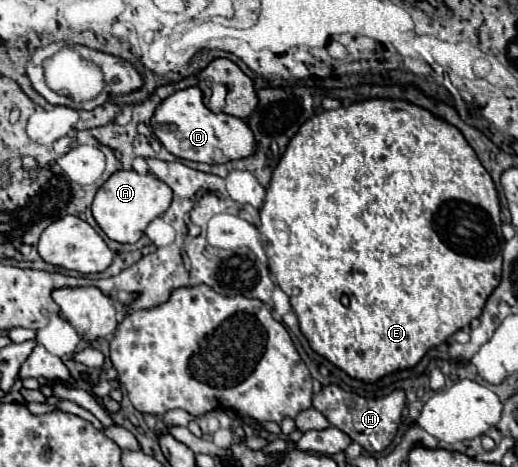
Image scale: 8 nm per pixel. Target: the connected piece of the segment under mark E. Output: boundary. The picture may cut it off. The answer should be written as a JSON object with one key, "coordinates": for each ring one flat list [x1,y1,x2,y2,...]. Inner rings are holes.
{"coordinates":[[368,99,348,107,338,107,334,111,322,111,304,121,298,133,290,139,280,163,272,173,272,181,266,189,266,199,260,207,259,215,258,230,268,257,268,267,274,273,278,287,290,297,294,313,300,319,300,329,310,341,310,347,354,379,372,383,392,371,414,367,430,347,444,343,452,333,468,327,470,321,482,313,488,295,500,283,498,269,502,269,502,229,500,201,494,181,478,161,474,149,454,125,410,101]]}

